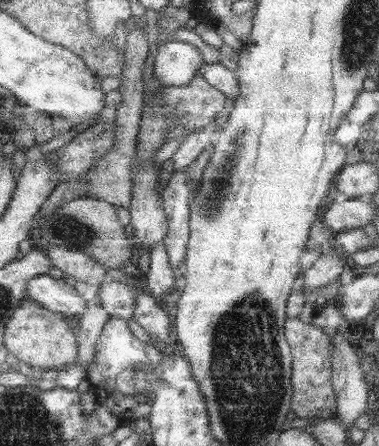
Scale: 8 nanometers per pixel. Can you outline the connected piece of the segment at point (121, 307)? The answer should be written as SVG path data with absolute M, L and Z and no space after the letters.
M113 280L98 286L97 298L101 306L109 311L110 318L133 320L139 286Z

